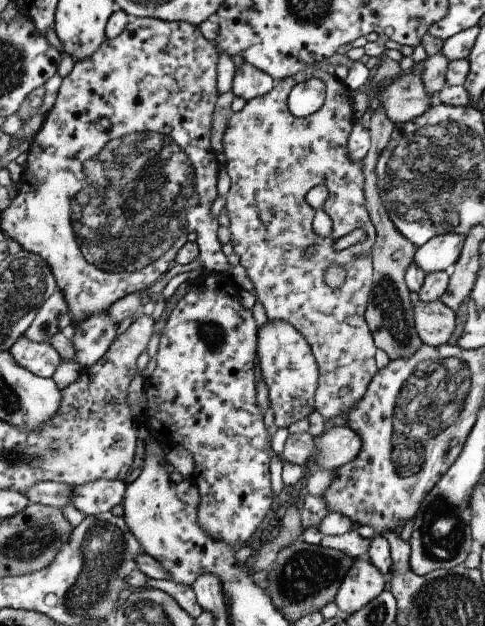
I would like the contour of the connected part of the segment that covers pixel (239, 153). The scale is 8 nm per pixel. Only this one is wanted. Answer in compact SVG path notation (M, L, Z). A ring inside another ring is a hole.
M309 67L307 70L298 72L297 74L291 75L280 81L276 81L273 90L270 90L267 94L260 97L255 97L253 100L248 100L242 110L232 114L227 123L227 128L225 129L222 145L224 148L226 164L224 168L229 175L231 181L231 187L225 197L225 206L223 211L228 214L230 220L230 226L228 227L231 236L230 241L234 248L234 252L239 255L240 264L246 268L246 274L249 278L248 282L253 283L254 292L257 293L257 299L260 303L260 309L265 312L269 321L282 320L290 322L305 338L311 347L313 356L315 357L316 363L318 364L318 387L314 396L315 408L324 416L325 422L333 417L343 414L343 412L348 412L352 409L352 406L360 402L373 378L373 375L378 371L377 365L375 364L375 352L377 352L377 347L375 346L375 341L372 335L372 330L369 328L368 322L365 320L366 306L368 305L368 300L370 294L372 293L372 248L376 239L376 228L371 222L369 213L367 212L367 207L365 206L365 195L364 195L364 172L362 169L362 162L353 162L349 155L347 154L347 143L350 132L352 131L354 125L353 109L351 106L350 92L352 90L344 83L344 81L337 78L334 74L327 73L323 70L315 70L315 68ZM313 77L319 77L326 84L326 97L323 106L314 112L311 116L307 118L296 117L291 114L288 107L288 96L291 89L303 81L309 80ZM318 184L325 184L328 188L328 196L325 202L323 202L322 209L330 216L332 220L332 236L331 237L321 237L316 235L313 231L313 216L315 216L315 209L307 203L307 192L311 190L314 186ZM355 228L361 228L365 231L366 239L363 242L357 243L356 245L351 245L350 247L337 251L333 249L333 240L339 238L345 234L349 234ZM317 246L317 254L307 255L306 250L311 247L315 249ZM331 262L337 262L339 266L343 266L347 270L347 278L345 279L345 284L339 288L331 288L326 282L326 270L327 266Z

